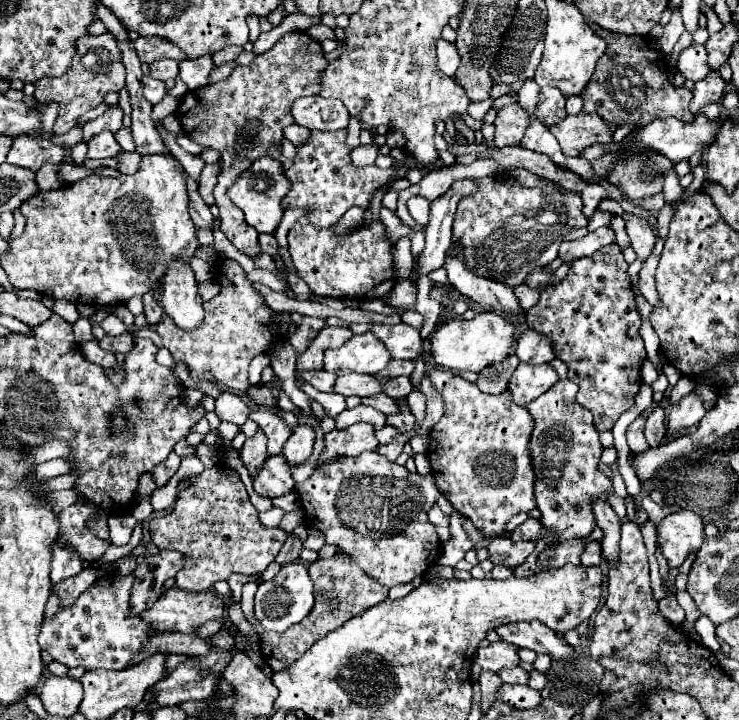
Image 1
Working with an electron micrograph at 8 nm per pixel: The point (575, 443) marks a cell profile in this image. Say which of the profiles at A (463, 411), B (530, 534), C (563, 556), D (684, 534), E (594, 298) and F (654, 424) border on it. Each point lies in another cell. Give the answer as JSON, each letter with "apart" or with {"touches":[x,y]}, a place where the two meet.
{"A":{"touches":[530,455]},"B":{"touches":[542,525]},"C":{"touches":[568,539]},"D":"apart","E":{"touches":[582,405]},"F":"apart"}

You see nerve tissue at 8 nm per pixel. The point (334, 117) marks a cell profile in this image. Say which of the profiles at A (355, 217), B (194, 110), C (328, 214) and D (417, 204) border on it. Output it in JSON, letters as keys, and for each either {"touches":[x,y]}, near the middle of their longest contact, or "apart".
{"A":"apart","B":{"touches":[295,101]},"C":{"touches":[329,130]},"D":"apart"}

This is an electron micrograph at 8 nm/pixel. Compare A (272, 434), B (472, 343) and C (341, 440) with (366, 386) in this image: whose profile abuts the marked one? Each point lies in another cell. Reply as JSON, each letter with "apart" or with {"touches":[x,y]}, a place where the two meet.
{"A":"apart","B":"apart","C":"apart"}

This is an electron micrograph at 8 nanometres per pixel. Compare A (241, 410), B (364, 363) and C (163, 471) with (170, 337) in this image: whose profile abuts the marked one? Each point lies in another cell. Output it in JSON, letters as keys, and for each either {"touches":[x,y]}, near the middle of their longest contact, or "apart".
{"A":{"touches":[232,391]},"B":"apart","C":"apart"}

